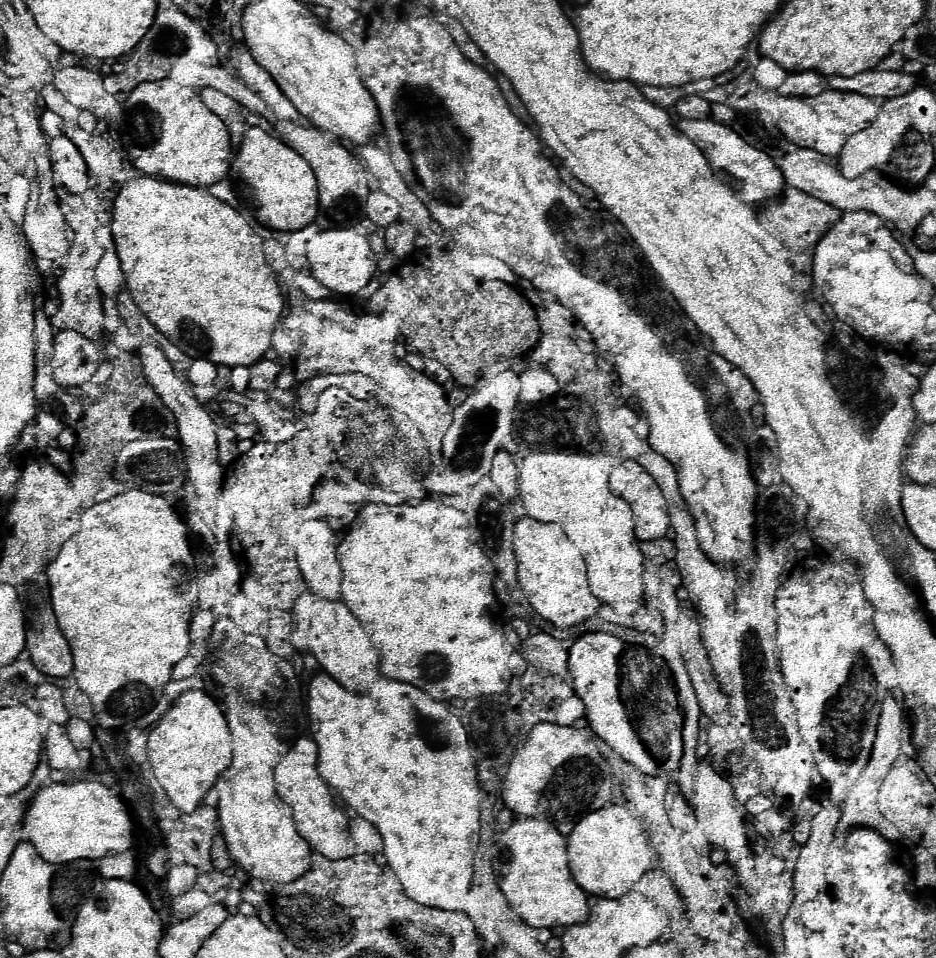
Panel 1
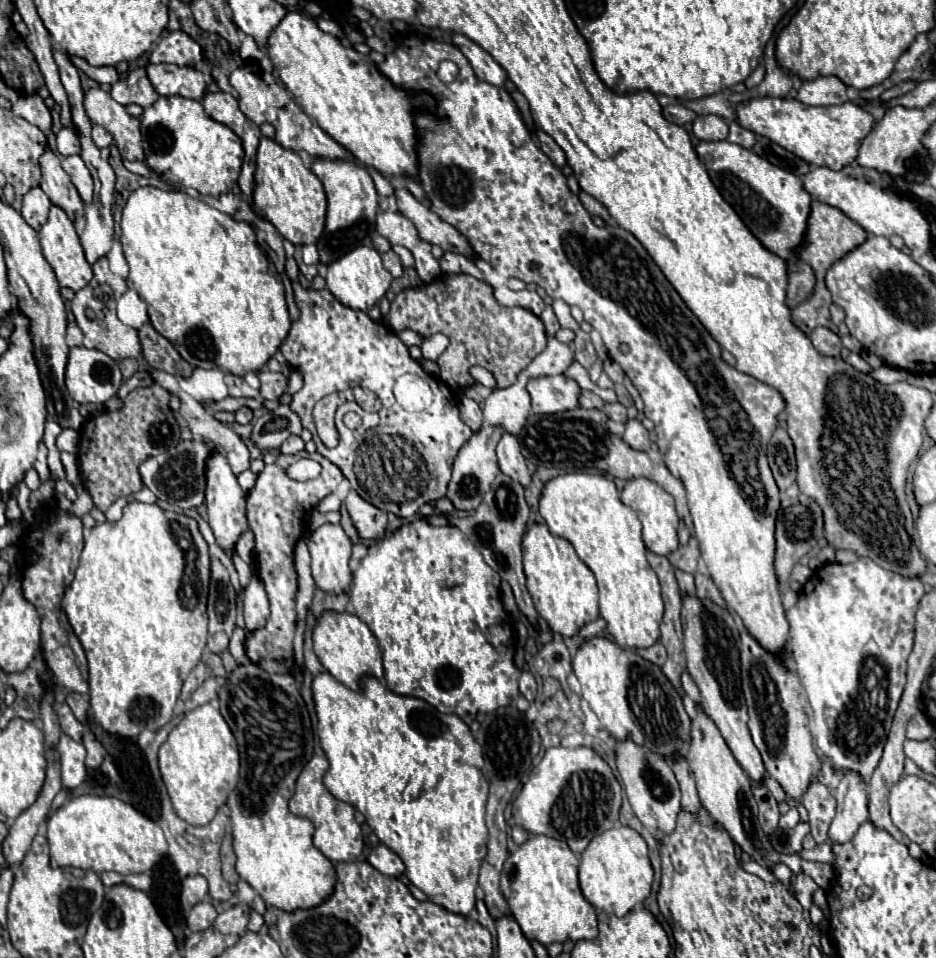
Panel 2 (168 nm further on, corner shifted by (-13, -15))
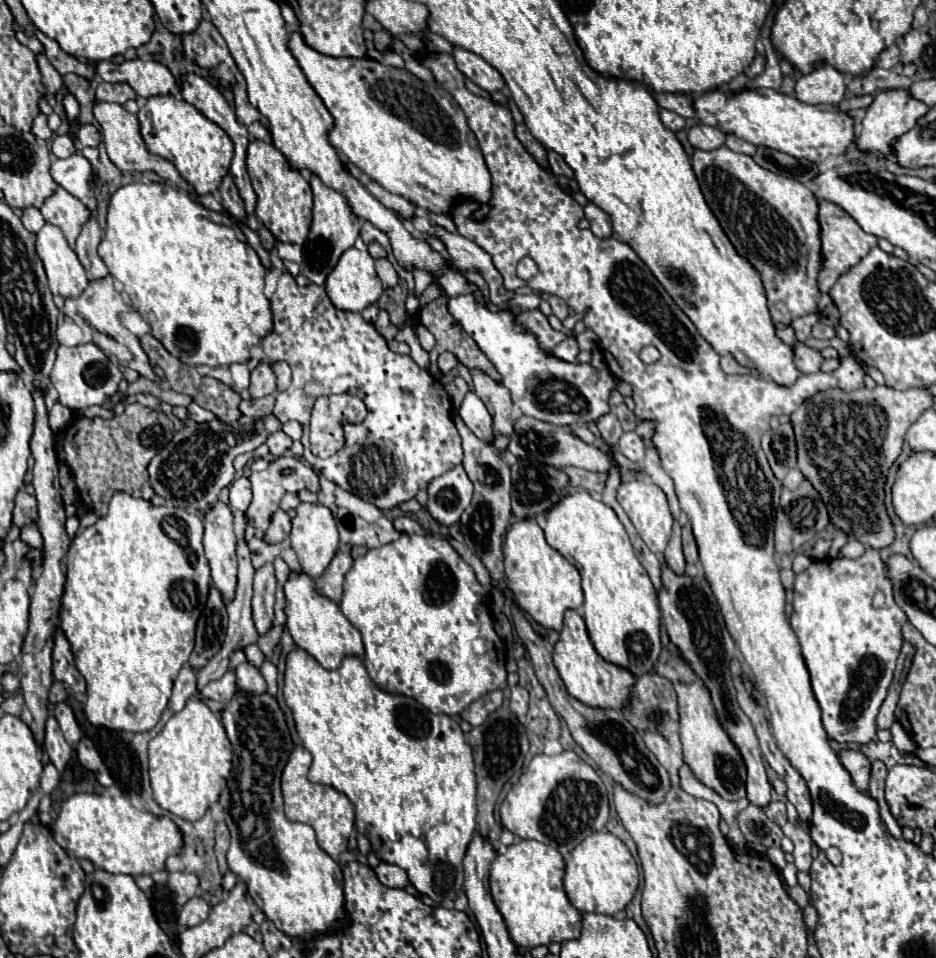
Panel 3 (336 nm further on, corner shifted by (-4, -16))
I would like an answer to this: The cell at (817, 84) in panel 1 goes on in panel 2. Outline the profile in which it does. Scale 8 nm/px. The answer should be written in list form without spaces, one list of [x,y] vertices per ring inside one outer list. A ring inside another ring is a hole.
[[[817,77],[801,85],[797,101],[805,105],[841,105],[847,101],[847,87],[837,77]]]

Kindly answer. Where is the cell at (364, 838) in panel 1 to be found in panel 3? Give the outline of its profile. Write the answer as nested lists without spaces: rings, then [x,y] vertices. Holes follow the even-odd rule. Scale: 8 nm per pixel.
[[[380,862],[374,872],[376,872],[378,880],[380,880],[384,886],[388,886],[388,888],[406,888],[406,886],[410,884],[410,882],[408,882],[408,874],[406,874],[400,866]]]

